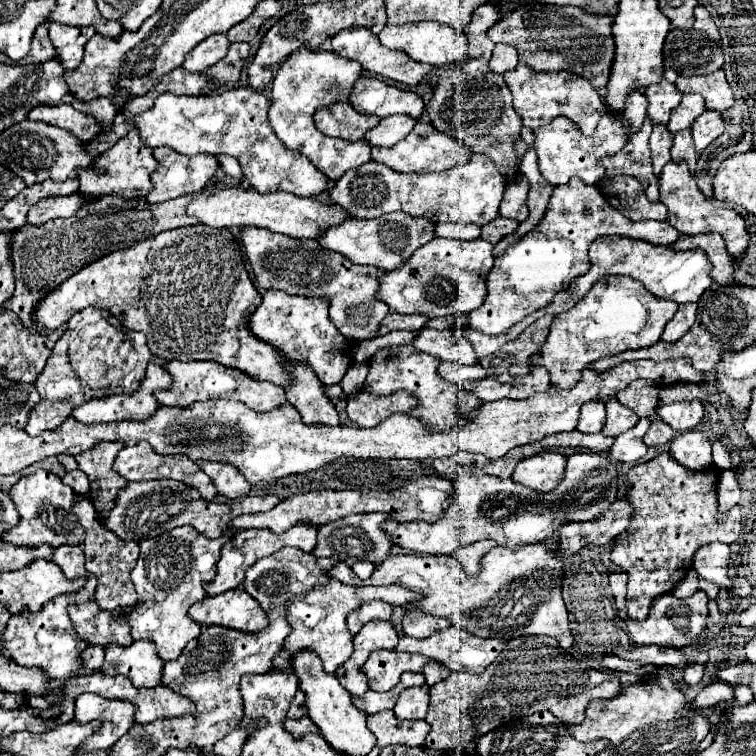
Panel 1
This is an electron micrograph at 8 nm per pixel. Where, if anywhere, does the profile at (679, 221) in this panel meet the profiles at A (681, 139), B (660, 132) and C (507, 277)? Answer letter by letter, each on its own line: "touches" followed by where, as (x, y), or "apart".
A: touches (684, 164)
B: touches (663, 168)
C: touches (673, 226)

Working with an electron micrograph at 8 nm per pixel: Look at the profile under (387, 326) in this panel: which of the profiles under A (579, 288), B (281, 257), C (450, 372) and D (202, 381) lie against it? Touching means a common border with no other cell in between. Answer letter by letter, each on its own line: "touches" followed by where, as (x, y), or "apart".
A: apart
B: touches (379, 324)
C: apart
D: apart

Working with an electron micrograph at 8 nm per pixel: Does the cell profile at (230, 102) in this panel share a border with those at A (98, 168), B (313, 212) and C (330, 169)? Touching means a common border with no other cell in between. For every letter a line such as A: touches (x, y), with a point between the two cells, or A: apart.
A: touches (142, 139)
B: touches (278, 191)
C: touches (294, 149)

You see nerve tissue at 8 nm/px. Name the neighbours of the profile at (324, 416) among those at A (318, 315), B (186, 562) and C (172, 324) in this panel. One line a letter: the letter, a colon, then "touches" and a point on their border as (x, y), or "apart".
A: touches (312, 372)
B: apart
C: touches (293, 376)

